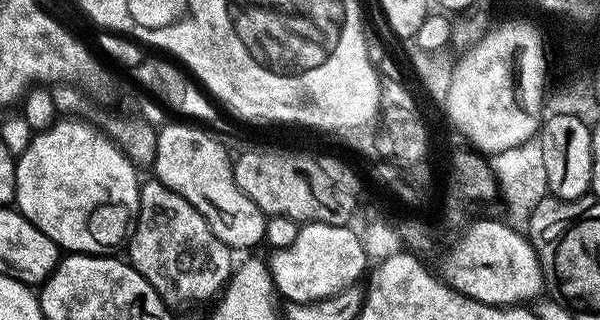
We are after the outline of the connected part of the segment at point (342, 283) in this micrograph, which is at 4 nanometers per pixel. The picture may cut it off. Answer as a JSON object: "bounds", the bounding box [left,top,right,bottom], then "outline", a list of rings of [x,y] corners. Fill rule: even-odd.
{"bounds":[267,224,370,303],"outline":[[[303,224],[292,245],[275,249],[271,254],[272,259],[269,258],[267,264],[268,270],[272,272],[273,288],[279,294],[281,291],[285,300],[293,303],[325,299],[359,284],[364,266],[370,263],[359,234],[348,225]]]}

